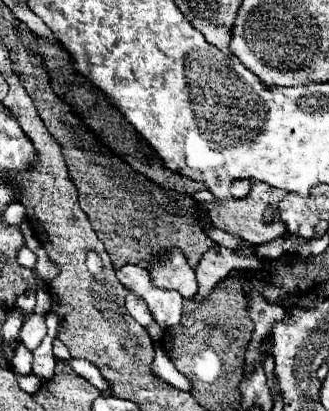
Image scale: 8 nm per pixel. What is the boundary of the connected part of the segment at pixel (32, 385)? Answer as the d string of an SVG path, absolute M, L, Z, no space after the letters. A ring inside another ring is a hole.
M30 373L30 375L16 375L16 379L18 379L18 385L20 385L20 389L22 391L26 391L26 393L34 393L34 391L38 391L38 385L40 385L40 379L34 375L34 373Z

